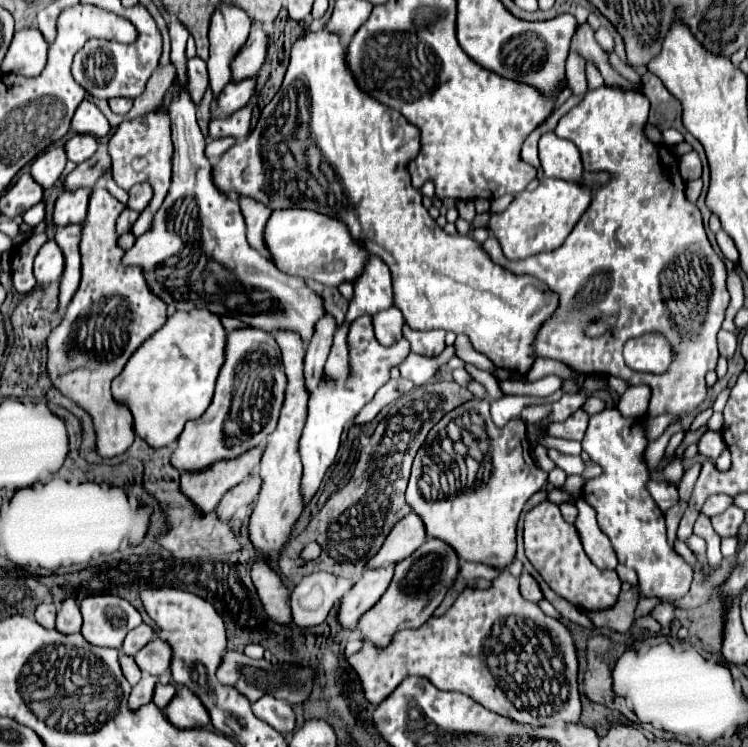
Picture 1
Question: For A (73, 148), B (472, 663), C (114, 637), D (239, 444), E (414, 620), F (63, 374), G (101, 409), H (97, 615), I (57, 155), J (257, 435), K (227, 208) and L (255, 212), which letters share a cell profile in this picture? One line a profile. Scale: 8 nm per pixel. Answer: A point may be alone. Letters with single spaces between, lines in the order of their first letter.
A
B
C H
D J
E
F G
I
K
L

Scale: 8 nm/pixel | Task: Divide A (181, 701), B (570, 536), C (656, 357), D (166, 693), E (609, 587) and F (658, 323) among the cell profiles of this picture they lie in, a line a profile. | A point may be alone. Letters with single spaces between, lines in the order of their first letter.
A
B E
C
D
F

